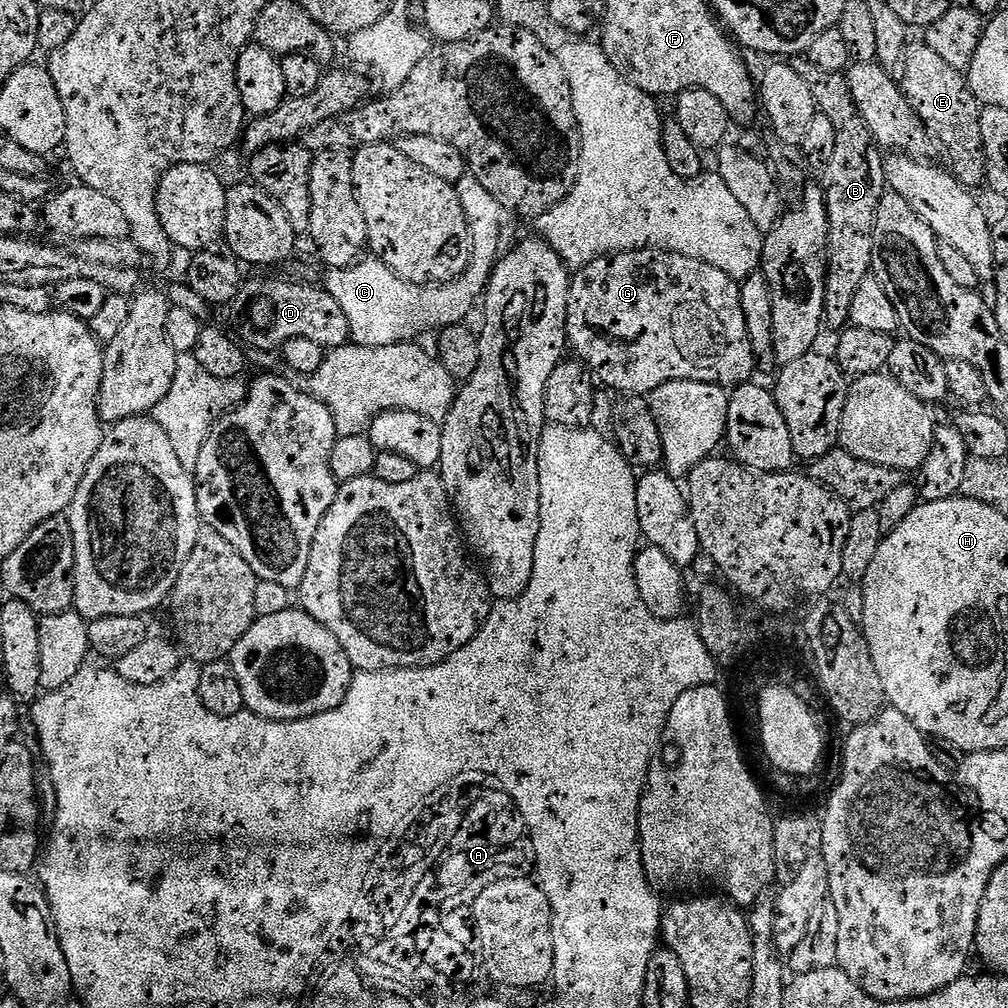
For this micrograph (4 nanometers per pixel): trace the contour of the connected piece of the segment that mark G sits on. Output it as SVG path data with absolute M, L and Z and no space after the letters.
M641 248L635 252L617 252L615 256L603 256L594 262L590 262L585 268L579 269L571 277L568 286L568 343L574 349L576 347L575 355L586 365L589 373L597 381L600 380L608 388L613 388L616 392L624 392L620 394L631 394L634 396L647 397L658 386L662 386L666 382L674 382L675 380L693 380L694 382L706 382L707 384L719 384L721 386L739 386L749 383L753 379L752 368L754 372L754 357L752 354L752 347L750 346L750 338L746 330L746 318L742 310L742 298L740 297L740 284L730 278L730 274L722 274L722 270L718 270L718 266L710 266L706 262L698 262L694 258L686 258L677 252L663 252L660 248Z

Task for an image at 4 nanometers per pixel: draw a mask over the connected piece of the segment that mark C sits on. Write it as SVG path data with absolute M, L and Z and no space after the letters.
M465 174L456 186L456 193L462 202L462 210L468 219L472 239L472 253L466 270L458 278L429 290L422 284L405 284L395 276L382 261L364 258L350 268L328 268L328 277L323 287L342 306L346 322L350 326L350 340L353 344L364 344L367 348L394 346L395 343L415 341L423 332L449 328L451 324L465 323L472 307L481 303L492 281L492 272L502 255L500 235L504 232L506 213L498 198L478 182L471 174Z

